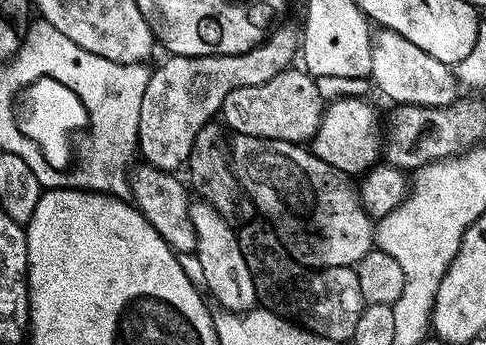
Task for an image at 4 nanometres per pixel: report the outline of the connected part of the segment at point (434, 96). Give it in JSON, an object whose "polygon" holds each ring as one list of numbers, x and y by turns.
{"polygon":[[382,29,376,33,373,39,371,68,374,87,378,87,394,105,444,110,458,103,461,86,450,65,423,53,419,46,408,42,397,32]]}

